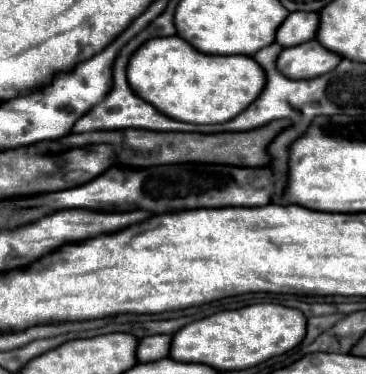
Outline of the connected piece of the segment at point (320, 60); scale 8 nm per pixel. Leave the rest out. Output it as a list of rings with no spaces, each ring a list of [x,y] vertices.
[[[317,39],[283,49],[277,59],[279,71],[291,79],[313,79],[327,71],[333,71],[339,65],[341,57],[319,45]]]

